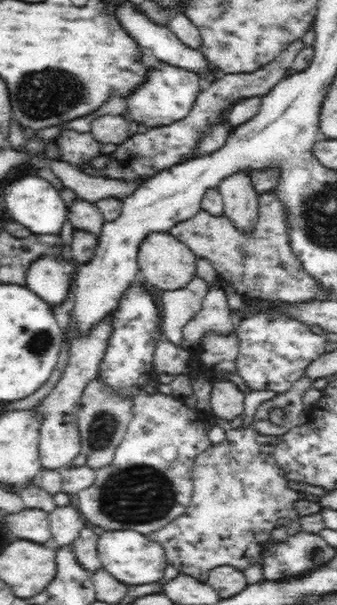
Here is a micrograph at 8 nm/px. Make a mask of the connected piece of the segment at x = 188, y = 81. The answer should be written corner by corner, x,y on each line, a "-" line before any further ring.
166,63
164,69
146,73
146,79
128,95
128,107
132,107
128,113
137,123
144,123
144,129
170,125
190,113
203,86
198,74

